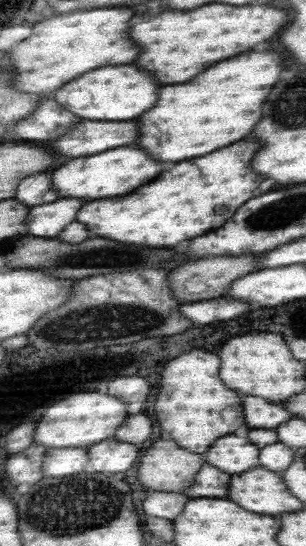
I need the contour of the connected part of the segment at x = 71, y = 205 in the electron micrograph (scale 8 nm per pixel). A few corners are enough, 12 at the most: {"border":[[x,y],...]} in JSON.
{"border":[[80,199],[36,205],[30,235],[57,238],[74,221]]}

